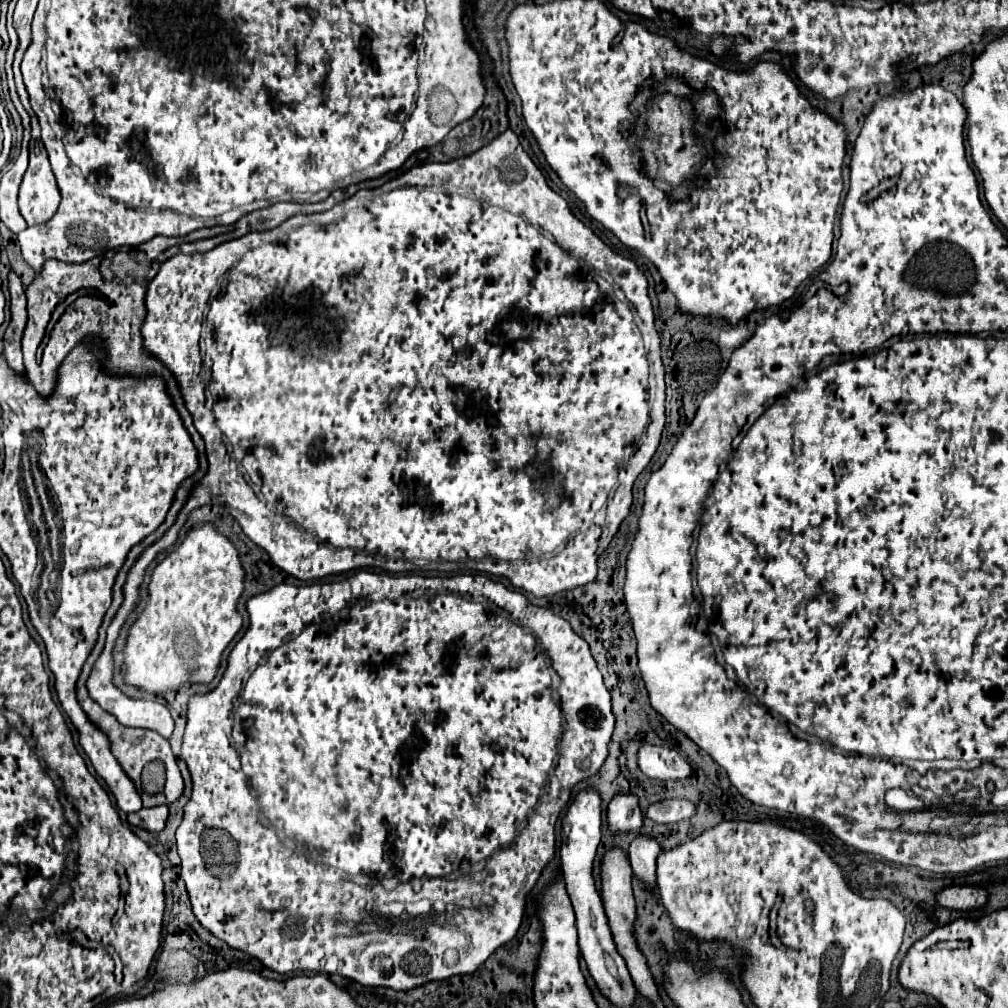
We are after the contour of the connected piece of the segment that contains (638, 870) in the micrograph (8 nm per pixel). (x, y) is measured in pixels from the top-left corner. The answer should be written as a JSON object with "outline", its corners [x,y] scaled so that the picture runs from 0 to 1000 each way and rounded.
{"outline":[[[633,826],[623,840],[623,850],[629,862],[629,868],[635,870],[643,882],[651,880],[651,852],[655,844],[657,842],[651,830],[639,828],[639,826]]]}

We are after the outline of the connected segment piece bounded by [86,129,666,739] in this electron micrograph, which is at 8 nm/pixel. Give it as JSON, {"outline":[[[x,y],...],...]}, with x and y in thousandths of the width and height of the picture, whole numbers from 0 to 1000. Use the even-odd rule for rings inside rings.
{"outline":[[[502,128],[502,130],[496,132],[488,142],[480,144],[478,148],[474,148],[472,152],[468,152],[468,154],[464,154],[464,156],[456,156],[456,158],[450,158],[450,160],[442,162],[429,161],[417,163],[407,168],[407,170],[399,172],[397,176],[393,176],[393,178],[389,178],[389,180],[385,180],[385,182],[373,186],[373,188],[357,188],[357,189],[351,191],[347,197],[343,197],[343,199],[331,203],[331,205],[329,205],[327,209],[323,209],[323,211],[292,213],[292,215],[288,215],[286,219],[282,219],[280,223],[276,223],[276,225],[272,225],[272,227],[268,227],[268,229],[248,231],[248,233],[244,233],[244,235],[238,235],[238,237],[232,237],[232,239],[224,239],[224,241],[212,245],[210,249],[204,249],[204,251],[190,251],[190,253],[179,251],[179,253],[169,255],[167,259],[161,261],[157,273],[155,273],[155,275],[149,279],[149,283],[147,283],[147,289],[145,289],[145,314],[143,314],[143,322],[141,322],[139,330],[141,330],[141,338],[143,338],[143,348],[147,348],[151,354],[155,354],[157,358],[161,358],[163,364],[167,364],[167,366],[171,368],[171,372],[175,374],[175,378],[177,378],[177,382],[179,382],[179,388],[181,388],[181,394],[183,394],[183,402],[185,402],[185,406],[188,408],[188,412],[190,412],[190,416],[192,416],[192,424],[196,426],[196,430],[200,432],[200,436],[202,436],[202,439],[204,439],[206,469],[204,469],[202,475],[198,475],[198,477],[192,481],[192,485],[188,487],[188,491],[187,491],[183,503],[179,505],[179,509],[177,509],[177,513],[175,513],[175,519],[173,519],[175,523],[171,523],[171,525],[167,527],[167,531],[161,531],[157,537],[153,537],[149,543],[145,543],[145,545],[139,549],[139,553],[133,557],[133,561],[129,563],[129,566],[127,566],[127,570],[125,570],[125,578],[123,578],[123,596],[121,596],[117,608],[113,610],[113,614],[111,614],[111,618],[109,618],[109,622],[107,622],[107,632],[105,632],[103,644],[101,644],[99,652],[95,654],[95,658],[91,660],[89,672],[87,672],[87,676],[85,676],[87,689],[89,689],[103,705],[107,705],[109,709],[113,709],[113,711],[115,711],[119,717],[123,717],[125,721],[149,723],[149,725],[159,727],[159,729],[165,731],[165,733],[171,729],[173,715],[171,715],[169,705],[167,705],[163,699],[159,699],[157,695],[135,695],[135,693],[129,693],[129,691],[125,691],[119,684],[115,684],[115,682],[111,680],[111,640],[113,640],[113,636],[115,636],[115,632],[117,632],[117,626],[119,626],[121,618],[125,616],[125,612],[129,610],[129,606],[131,606],[133,600],[137,598],[137,582],[139,582],[139,578],[141,578],[143,564],[147,563],[147,559],[149,559],[159,547],[163,547],[165,543],[169,543],[169,541],[175,537],[177,527],[179,527],[179,523],[185,519],[185,513],[188,511],[188,507],[194,505],[194,503],[200,503],[202,497],[210,497],[210,499],[222,501],[222,503],[228,507],[228,511],[238,519],[240,527],[242,527],[256,543],[260,543],[260,545],[268,551],[268,555],[270,555],[280,566],[284,566],[286,570],[290,570],[290,572],[294,572],[294,574],[300,574],[300,576],[321,574],[321,572],[325,572],[325,570],[337,570],[337,568],[345,568],[345,566],[349,566],[349,564],[359,564],[359,563],[375,563],[375,564],[381,564],[381,566],[387,566],[387,568],[407,568],[407,566],[425,564],[425,563],[427,563],[427,564],[435,564],[435,566],[450,566],[450,564],[462,563],[462,564],[466,564],[466,566],[486,568],[486,570],[492,570],[492,572],[502,572],[502,574],[506,574],[506,578],[508,578],[510,582],[514,582],[514,584],[518,584],[518,586],[524,586],[524,588],[528,588],[530,592],[548,592],[548,590],[552,590],[552,588],[565,586],[565,584],[569,584],[569,582],[575,582],[575,580],[581,580],[581,578],[589,576],[589,574],[591,574],[591,568],[593,568],[591,557],[593,557],[595,549],[601,547],[601,543],[605,541],[607,533],[613,529],[615,519],[623,513],[625,501],[627,501],[627,481],[629,481],[633,469],[637,469],[637,465],[645,459],[647,451],[651,449],[651,443],[653,443],[653,439],[655,439],[655,430],[657,430],[657,426],[659,426],[661,419],[660,366],[659,362],[657,362],[657,356],[655,356],[655,334],[653,334],[653,328],[651,328],[649,318],[650,313],[643,293],[643,279],[641,279],[639,271],[631,265],[629,259],[625,259],[625,257],[621,257],[621,255],[609,251],[595,235],[589,233],[587,227],[583,227],[577,219],[573,219],[573,217],[565,211],[563,201],[562,201],[554,191],[550,191],[550,189],[542,184],[540,174],[538,174],[536,168],[530,164],[530,160],[524,156],[524,152],[518,148],[518,144],[516,144],[516,140],[514,140],[514,136],[512,136],[512,132],[510,132],[508,128]],[[212,285],[214,285],[214,289],[212,289],[212,295],[210,295],[208,307],[206,307],[204,336],[202,336],[202,340],[204,340],[204,352],[206,352],[208,358],[210,358],[210,362],[208,362],[208,382],[206,382],[206,386],[208,386],[208,390],[210,390],[212,396],[214,396],[214,400],[212,400],[212,404],[210,404],[214,416],[210,414],[210,408],[202,404],[204,394],[202,394],[202,378],[198,376],[200,354],[198,354],[197,345],[198,333],[199,330],[201,330],[204,311],[204,297],[198,295],[198,293],[204,293],[204,291],[210,289]],[[290,296],[294,296],[294,309],[292,309],[292,311],[284,311],[284,313],[280,314],[280,307],[278,307],[278,303],[276,303],[278,297],[281,297],[280,300],[287,301]],[[278,314],[280,314],[280,320],[278,320],[278,324],[280,324],[280,337],[278,336],[278,332],[276,332],[276,318],[278,318]],[[650,370],[651,385],[650,387],[646,385],[645,392],[643,392],[643,373],[645,376],[647,371],[650,373]],[[218,428],[220,428],[220,430],[226,434],[226,438],[230,439],[232,453],[238,458],[231,454],[226,445],[222,443],[223,434]],[[351,545],[359,545],[359,547],[363,547],[363,549],[373,549],[373,551],[377,551],[377,553],[393,553],[393,555],[401,555],[401,557],[385,557],[385,561],[365,561],[365,553],[369,553],[369,551],[363,551],[363,549],[357,549],[357,547],[351,547]],[[433,555],[440,555],[440,557],[472,555],[472,557],[440,559],[440,557],[433,557]]]}

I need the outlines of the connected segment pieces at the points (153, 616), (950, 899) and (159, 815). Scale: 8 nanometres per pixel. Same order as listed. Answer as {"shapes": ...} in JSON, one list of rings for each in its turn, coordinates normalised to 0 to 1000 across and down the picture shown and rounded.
{"shapes":[[[[210,519],[190,523],[181,541],[151,566],[147,598],[129,620],[123,640],[123,678],[147,688],[167,688],[187,677],[207,679],[220,646],[240,624],[234,598],[242,586],[242,570],[236,545],[226,533]]],[[[942,878],[929,886],[929,896],[944,904],[974,902],[980,894],[980,886],[968,878]]],[[[159,799],[159,801],[151,801],[151,803],[139,803],[131,809],[127,809],[127,816],[131,820],[139,820],[149,826],[159,826],[165,818],[165,811],[167,811],[167,801]]]]}

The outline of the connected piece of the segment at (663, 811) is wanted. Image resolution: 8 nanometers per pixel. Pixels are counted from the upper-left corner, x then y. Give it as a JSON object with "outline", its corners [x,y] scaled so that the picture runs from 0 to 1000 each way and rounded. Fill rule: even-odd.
{"outline":[[[659,793],[643,801],[641,809],[651,816],[671,816],[677,813],[685,813],[690,807],[690,799],[683,793]]]}

